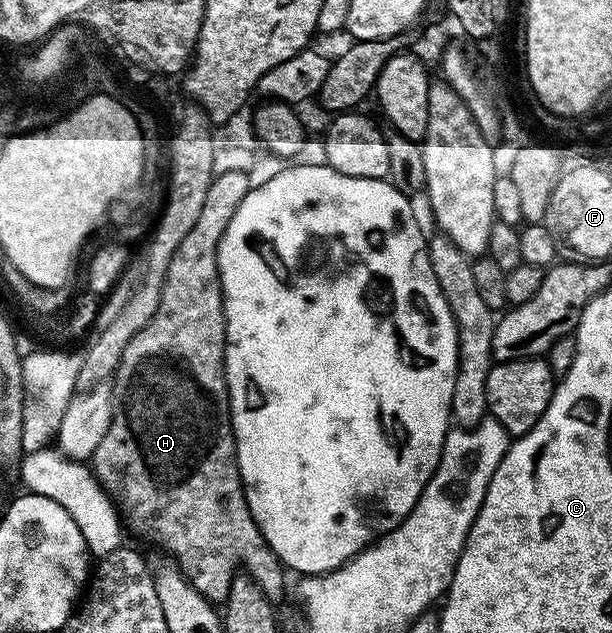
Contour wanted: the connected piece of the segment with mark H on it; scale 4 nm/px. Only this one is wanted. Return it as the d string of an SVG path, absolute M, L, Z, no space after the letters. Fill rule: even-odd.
M233 172L216 175L207 190L207 198L203 201L203 210L195 221L195 226L187 233L187 238L179 242L179 250L171 258L171 266L165 275L165 285L161 291L159 310L155 310L155 318L127 342L127 350L123 350L123 356L115 373L115 379L111 384L111 395L113 398L113 421L103 434L103 442L99 442L99 450L95 450L91 461L91 471L97 477L98 484L105 489L106 493L115 501L124 523L129 524L145 540L165 548L164 555L172 559L174 564L181 568L181 573L188 578L210 602L224 602L231 590L231 582L234 576L238 575L239 569L244 570L248 575L257 581L257 585L267 594L269 599L277 602L285 592L286 569L275 553L269 549L269 544L263 538L259 526L253 521L253 515L245 501L245 490L241 486L241 471L237 468L237 446L233 438L233 419L229 416L229 388L225 385L225 299L221 293L221 275L217 265L217 251L219 242L235 218L235 210L239 210L239 202L249 193L251 187L250 173Z

